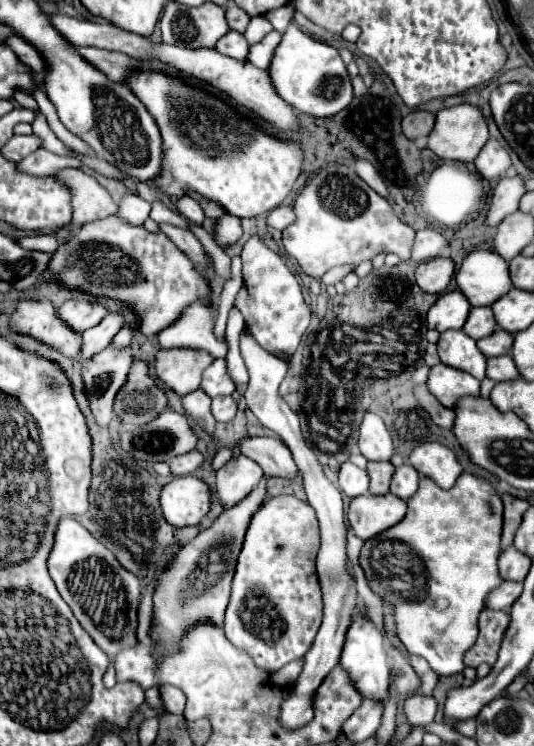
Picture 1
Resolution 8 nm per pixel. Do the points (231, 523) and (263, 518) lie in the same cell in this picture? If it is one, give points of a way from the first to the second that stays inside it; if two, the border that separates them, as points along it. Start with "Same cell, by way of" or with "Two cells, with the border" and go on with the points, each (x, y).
Two cells, with the border (229, 603), (232, 581), (236, 572), (236, 563), (250, 517), (259, 509), (262, 501), (265, 501), (268, 497)

